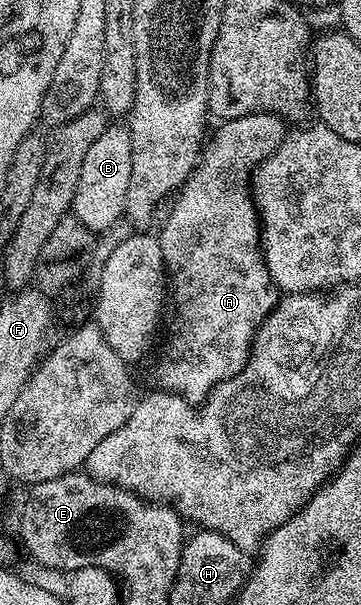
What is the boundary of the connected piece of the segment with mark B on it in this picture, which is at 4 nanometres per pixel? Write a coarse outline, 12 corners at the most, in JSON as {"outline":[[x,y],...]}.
{"outline":[[110,124],[87,148],[72,217],[94,232],[122,221],[131,136]]}

